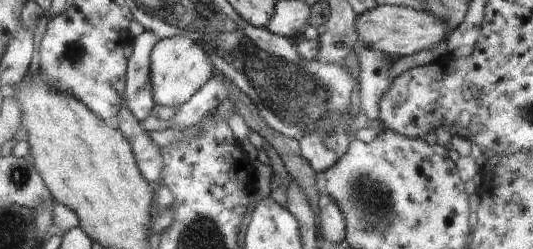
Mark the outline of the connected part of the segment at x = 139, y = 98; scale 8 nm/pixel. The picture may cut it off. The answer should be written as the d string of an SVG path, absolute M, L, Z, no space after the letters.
M148 30L133 42L135 47L130 59L130 76L126 81L128 87L125 99L140 122L152 116L157 104L152 80L152 55L161 40L161 36L156 32Z

